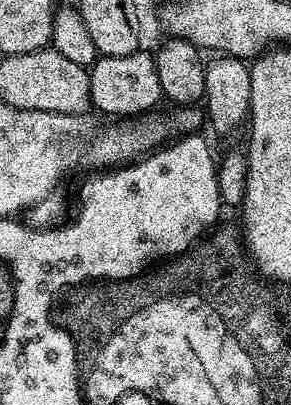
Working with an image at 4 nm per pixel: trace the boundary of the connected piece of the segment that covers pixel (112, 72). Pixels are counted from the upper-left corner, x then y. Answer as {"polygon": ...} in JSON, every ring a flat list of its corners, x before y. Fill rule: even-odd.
{"polygon":[[140,48,132,52,129,56,99,56,96,57,95,65,89,70,89,92,91,93,92,107,103,114,116,114,116,119,127,120,130,114,143,116,154,108,163,98,161,80,157,80,157,64,150,53,146,54,146,49]]}

